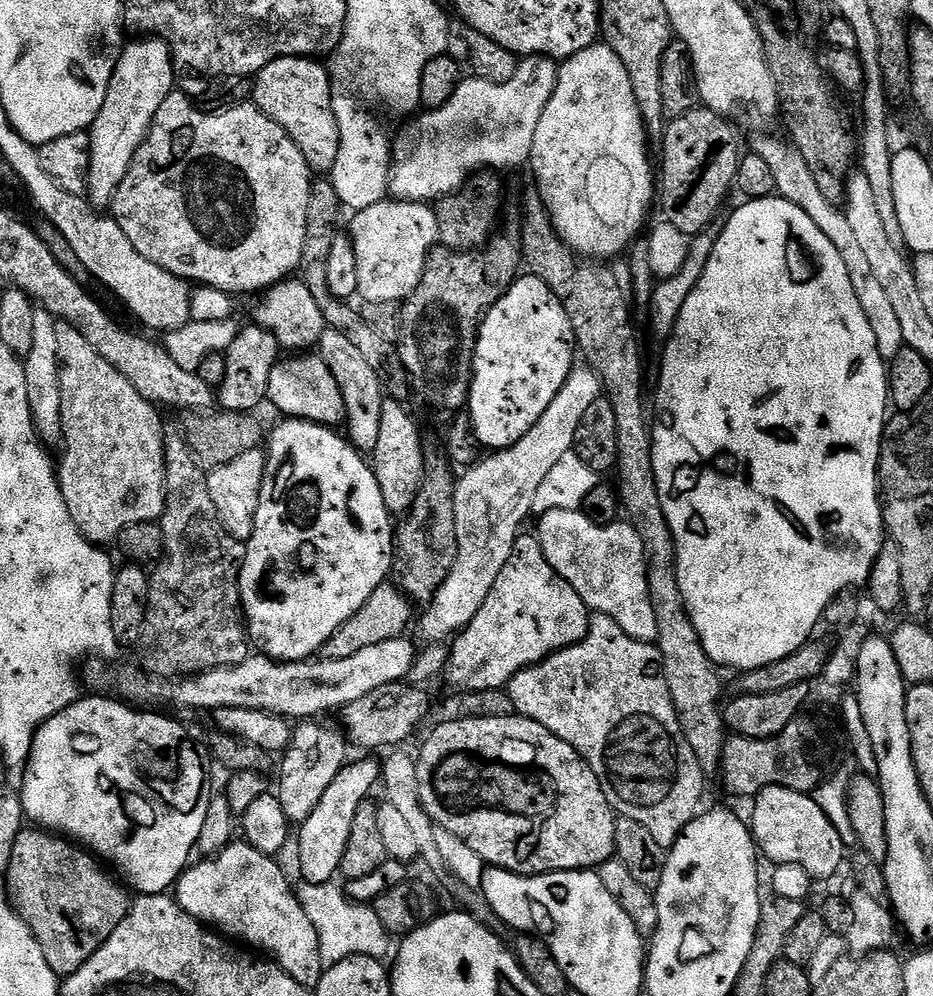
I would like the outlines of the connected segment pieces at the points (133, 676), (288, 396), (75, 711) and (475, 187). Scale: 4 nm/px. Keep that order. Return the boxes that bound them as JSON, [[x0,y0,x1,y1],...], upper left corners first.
[[82,638,418,722],[267,354,346,428],[19,694,208,896],[434,170,504,250]]

